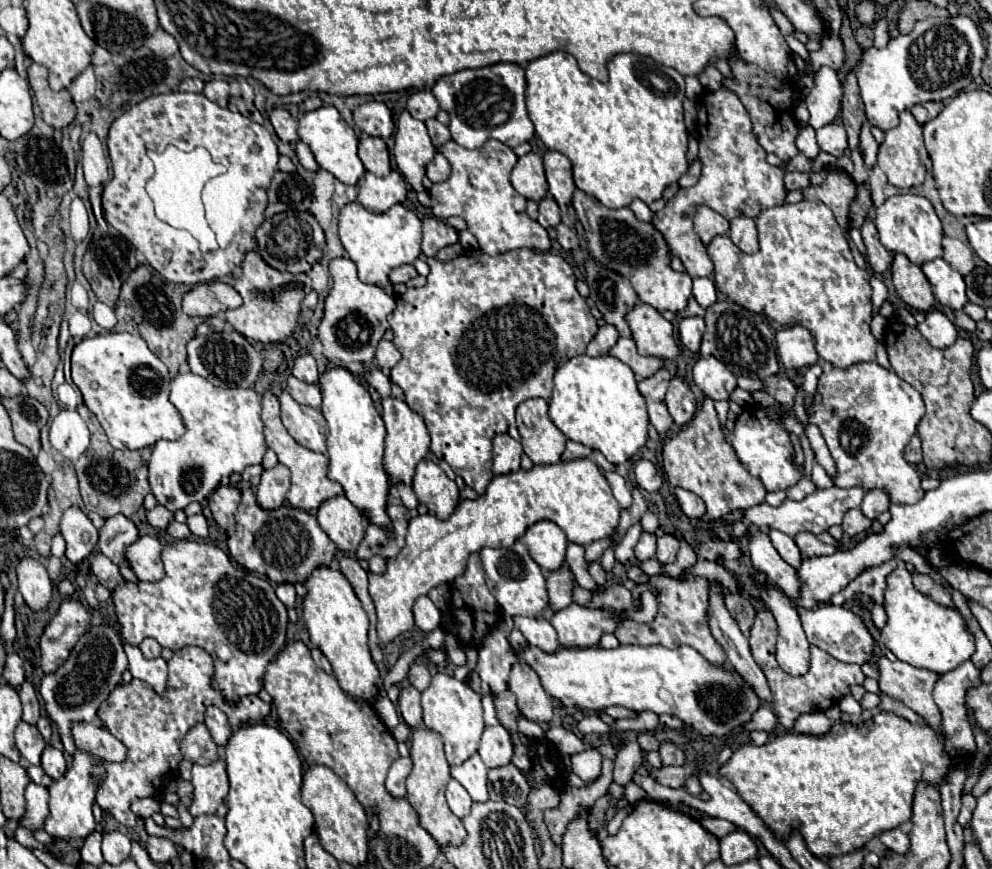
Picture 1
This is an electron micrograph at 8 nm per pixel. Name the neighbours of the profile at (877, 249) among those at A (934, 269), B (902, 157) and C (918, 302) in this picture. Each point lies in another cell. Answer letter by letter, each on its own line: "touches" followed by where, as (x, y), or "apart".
A: apart
B: apart
C: touches (891, 263)

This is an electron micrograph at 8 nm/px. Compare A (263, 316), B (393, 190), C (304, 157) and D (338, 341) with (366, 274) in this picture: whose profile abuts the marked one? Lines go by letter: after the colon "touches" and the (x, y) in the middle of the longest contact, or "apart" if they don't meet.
A: apart
B: touches (377, 212)
C: apart
D: touches (367, 282)

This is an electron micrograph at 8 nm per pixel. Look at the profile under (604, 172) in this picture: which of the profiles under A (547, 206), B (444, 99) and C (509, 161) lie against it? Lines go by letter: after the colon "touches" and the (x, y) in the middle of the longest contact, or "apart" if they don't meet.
A: apart
B: touches (526, 105)
C: apart

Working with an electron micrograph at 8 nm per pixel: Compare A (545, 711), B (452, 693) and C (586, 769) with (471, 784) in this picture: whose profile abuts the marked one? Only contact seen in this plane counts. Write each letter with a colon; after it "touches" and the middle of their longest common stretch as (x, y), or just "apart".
A: apart
B: touches (464, 760)
C: apart

